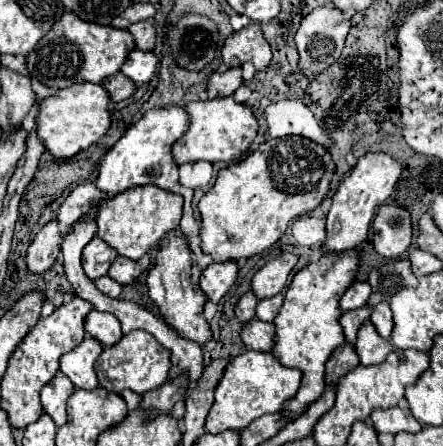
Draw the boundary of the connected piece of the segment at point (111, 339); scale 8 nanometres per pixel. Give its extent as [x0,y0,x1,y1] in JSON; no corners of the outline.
[85,310,123,346]

